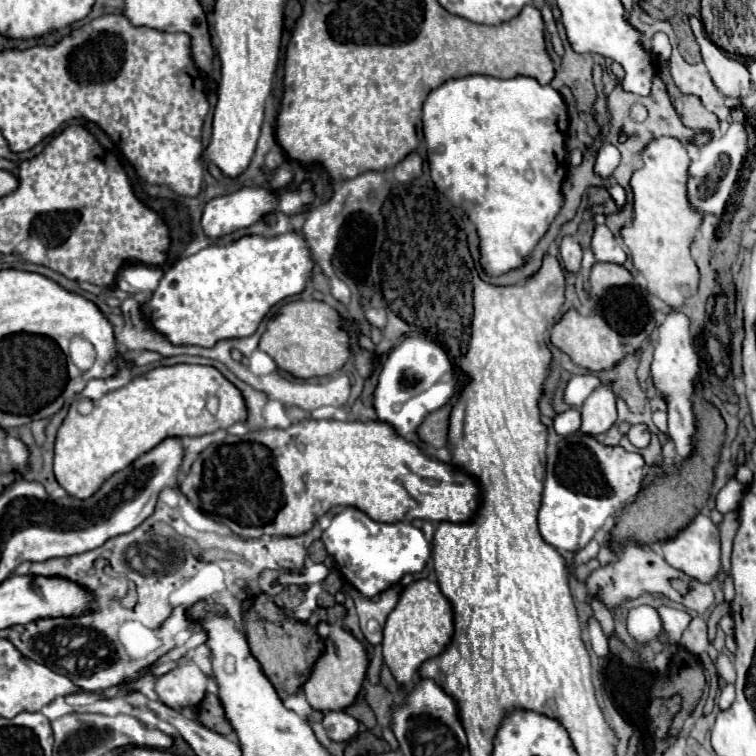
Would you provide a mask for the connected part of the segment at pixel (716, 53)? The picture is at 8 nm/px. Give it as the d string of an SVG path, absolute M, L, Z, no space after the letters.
M691 17L691 27L695 39L701 47L703 61L709 69L711 79L721 89L723 95L729 97L745 97L751 89L751 73L743 59L731 59L723 49L719 49L705 33L705 27L699 17Z

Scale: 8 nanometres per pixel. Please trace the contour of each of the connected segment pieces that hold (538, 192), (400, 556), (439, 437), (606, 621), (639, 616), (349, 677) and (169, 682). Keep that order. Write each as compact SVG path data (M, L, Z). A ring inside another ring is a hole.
M471 75L463 79L449 79L437 89L433 89L423 105L423 135L427 143L427 153L429 153L429 167L431 167L431 179L447 199L451 199L457 207L461 207L469 219L477 225L479 237L481 237L481 265L489 275L501 275L505 271L511 271L523 263L523 259L531 253L531 249L537 245L537 241L543 237L555 215L559 213L563 205L563 195L561 195L561 183L565 179L565 169L567 169L567 151L565 151L565 135L567 135L567 125L569 125L569 115L567 115L567 105L563 97L551 87L551 85L539 85L531 77L513 77L513 79L495 79L487 75Z
M347 507L335 515L331 525L323 531L321 541L327 553L335 557L337 571L367 597L383 593L405 573L419 573L431 557L429 541L423 537L421 529L413 527L409 521L377 523L355 507Z
M451 403L443 405L441 409L429 413L425 417L425 421L419 425L417 435L423 443L431 445L431 447L445 447L447 445L447 421L449 421L449 411L451 411Z
M591 601L591 607L593 607L593 615L595 619L601 623L603 627L603 633L607 637L613 637L615 635L615 621L613 621L613 615L607 611L607 607L603 607L603 603L599 601Z
M639 605L627 613L627 631L639 647L651 645L663 633L663 623L655 607Z
M319 623L317 633L325 643L323 653L315 661L309 679L301 685L301 693L307 703L317 711L337 711L351 705L361 689L365 671L367 671L367 653L365 647L347 631L333 623Z
M191 661L177 665L155 679L155 693L161 703L173 709L197 709L205 695L207 675Z

